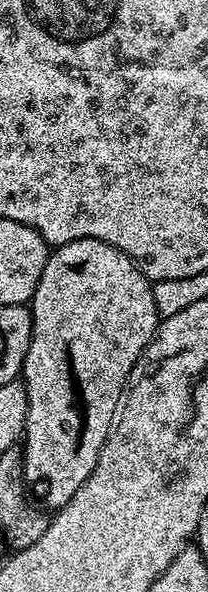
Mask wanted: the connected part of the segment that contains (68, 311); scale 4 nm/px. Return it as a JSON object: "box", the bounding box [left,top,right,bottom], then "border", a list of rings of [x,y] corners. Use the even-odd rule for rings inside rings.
{"box":[21,238,161,510],"border":[[[81,238],[68,244],[58,245],[48,255],[45,270],[41,270],[41,282],[30,298],[29,307],[33,318],[33,334],[31,335],[29,354],[25,354],[25,366],[21,377],[22,384],[27,388],[27,421],[21,441],[23,483],[28,493],[34,499],[36,496],[40,500],[36,501],[44,509],[58,510],[67,505],[69,498],[73,498],[73,494],[77,494],[77,490],[81,490],[85,478],[89,478],[89,474],[93,474],[93,466],[97,466],[97,458],[105,446],[107,436],[111,433],[111,423],[113,422],[113,414],[117,410],[117,402],[122,398],[123,389],[127,387],[127,382],[131,379],[131,371],[137,358],[141,358],[149,341],[154,340],[155,330],[161,323],[161,317],[153,302],[152,281],[144,276],[143,271],[124,252],[101,242],[97,238]]]}

